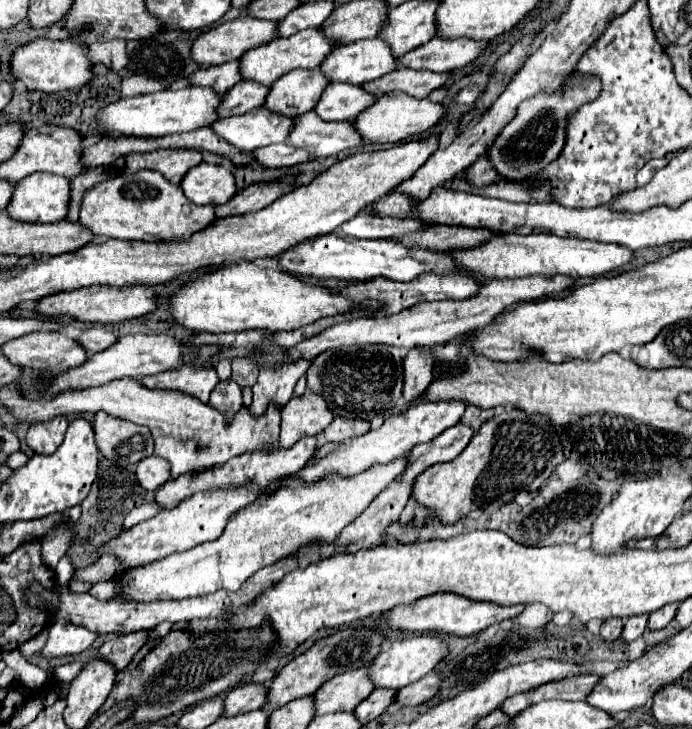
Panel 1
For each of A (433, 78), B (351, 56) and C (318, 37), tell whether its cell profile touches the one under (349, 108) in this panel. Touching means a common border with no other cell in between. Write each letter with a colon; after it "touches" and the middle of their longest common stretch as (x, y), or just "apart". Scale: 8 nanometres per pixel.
A: touches (369, 91)
B: touches (347, 83)
C: apart

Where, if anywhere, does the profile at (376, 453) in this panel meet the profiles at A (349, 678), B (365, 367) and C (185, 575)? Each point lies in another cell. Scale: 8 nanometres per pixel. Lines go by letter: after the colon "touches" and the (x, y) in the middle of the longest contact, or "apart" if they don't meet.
A: apart
B: touches (387, 415)
C: touches (349, 476)

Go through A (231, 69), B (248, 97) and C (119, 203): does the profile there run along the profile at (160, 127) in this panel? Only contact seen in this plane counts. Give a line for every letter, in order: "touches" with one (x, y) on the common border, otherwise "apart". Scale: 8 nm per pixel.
A: touches (208, 86)
B: touches (219, 106)
C: apart

